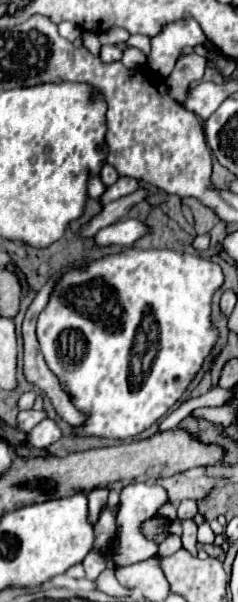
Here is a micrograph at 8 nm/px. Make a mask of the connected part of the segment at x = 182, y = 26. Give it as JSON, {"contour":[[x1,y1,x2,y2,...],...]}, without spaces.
{"contour":[[184,18,176,20,172,24,164,24,164,28,150,38,150,54,148,54,148,66,160,74,168,76,176,64,176,58,180,52,190,46,206,44,206,36,196,20]]}

